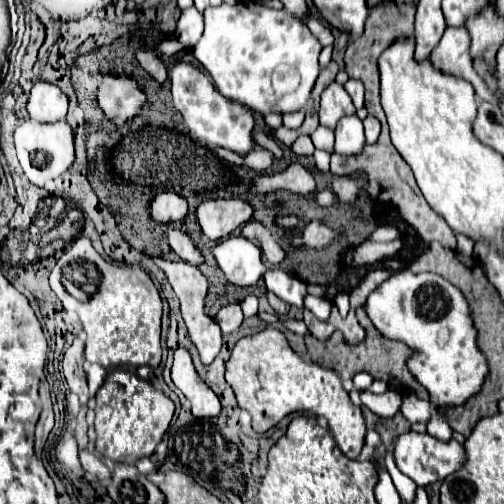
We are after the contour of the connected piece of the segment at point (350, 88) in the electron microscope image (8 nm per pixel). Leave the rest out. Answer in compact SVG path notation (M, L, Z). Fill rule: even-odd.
M348 80L348 82L344 84L344 88L346 88L346 92L350 94L350 98L354 100L356 110L360 110L360 108L364 106L364 86L362 86L362 82L360 82L360 80Z

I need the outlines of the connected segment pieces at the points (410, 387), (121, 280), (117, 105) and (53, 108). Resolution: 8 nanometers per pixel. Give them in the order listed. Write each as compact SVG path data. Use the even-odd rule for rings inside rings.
M360 306L360 310L356 312L356 316L358 316L358 322L360 322L360 324L364 326L364 330L366 330L366 340L364 340L362 344L358 344L358 346L350 346L350 344L346 344L346 342L342 340L342 336L340 336L338 332L336 332L328 342L320 342L320 340L316 340L314 336L306 334L304 340L306 340L306 348L308 348L308 354L310 354L312 362L322 364L322 358L324 358L324 368L334 370L334 372L342 378L344 386L350 384L350 380L352 380L352 376L354 376L356 372L366 370L366 372L370 372L374 378L386 380L386 382L390 380L390 376L400 378L400 382L402 382L402 392L404 392L404 394L416 394L418 398L428 400L426 390L422 390L422 386L414 380L414 376L410 376L410 372L408 372L408 368L406 368L406 358L410 356L410 348L408 348L406 344L398 342L398 340L390 340L390 338L386 340L382 334L378 334L378 330L376 330L374 324L370 322L370 318L368 318L364 306Z
M78 238L70 250L66 252L58 264L70 264L72 260L86 258L94 262L100 272L100 284L96 294L88 302L76 302L76 312L80 322L88 334L86 338L86 360L96 362L104 368L114 368L122 364L152 366L156 368L162 358L160 348L160 316L162 316L162 300L158 288L154 286L148 272L140 270L140 266L114 266L106 262L90 244L88 238Z
M124 72L100 74L96 98L108 122L118 128L126 126L148 106L148 94L140 88L140 82Z
M38 82L28 100L30 118L36 122L64 120L68 112L68 96L52 82Z

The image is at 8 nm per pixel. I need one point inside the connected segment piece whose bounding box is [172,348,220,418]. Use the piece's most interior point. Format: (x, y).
(205, 404)

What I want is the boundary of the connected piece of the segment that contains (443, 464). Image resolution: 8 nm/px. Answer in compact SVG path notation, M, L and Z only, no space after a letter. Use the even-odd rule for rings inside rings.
M412 430L398 436L396 448L394 448L394 458L396 458L396 466L400 468L400 472L406 474L408 478L412 478L418 486L428 486L428 484L434 484L438 480L444 480L446 476L460 470L466 462L464 446L458 444L456 440L442 442L434 436L430 436L428 432L420 434L420 432L412 432Z

